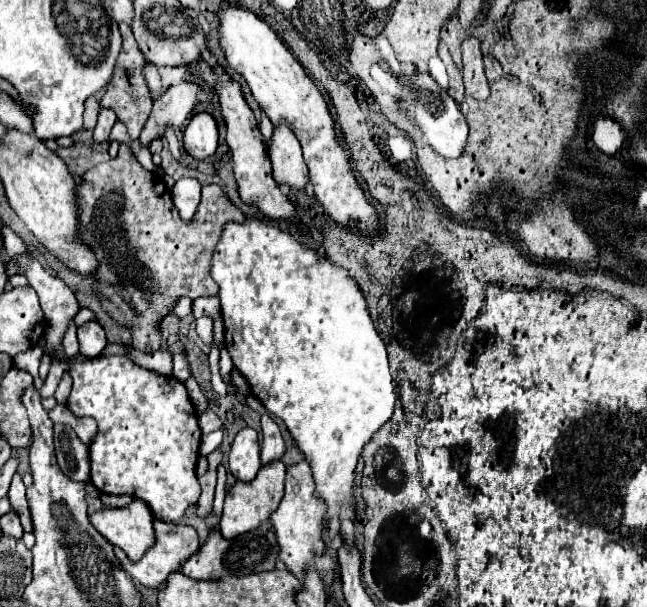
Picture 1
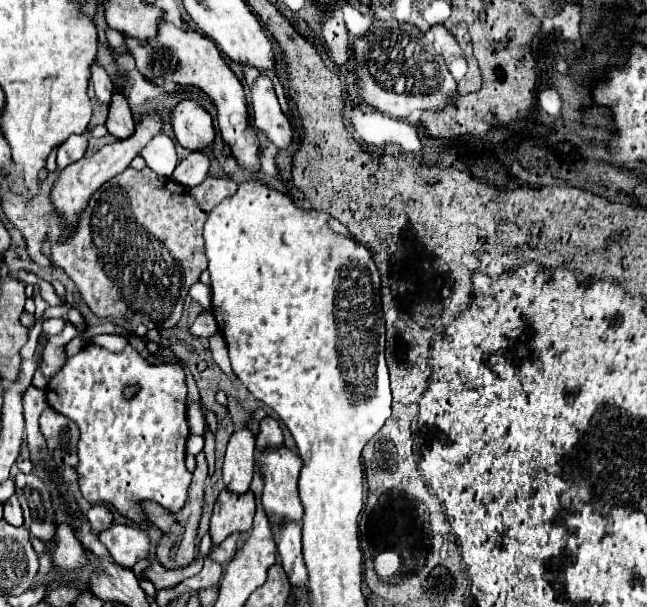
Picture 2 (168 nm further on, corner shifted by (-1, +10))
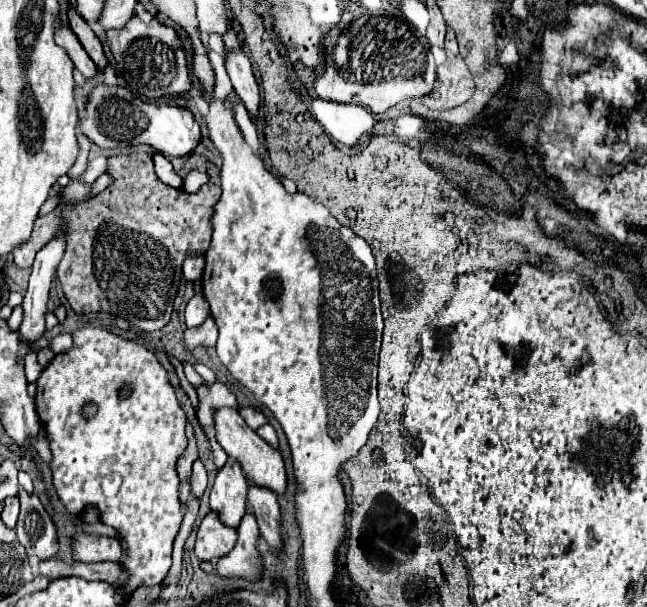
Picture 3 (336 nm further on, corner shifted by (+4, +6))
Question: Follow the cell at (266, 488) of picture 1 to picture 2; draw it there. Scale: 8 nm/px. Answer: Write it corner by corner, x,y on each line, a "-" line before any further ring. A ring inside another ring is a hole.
222,490
210,518
212,544
218,546
224,538
228,538
234,532
242,532
242,534
250,532
254,510
256,506
254,506
252,492
230,494
228,490

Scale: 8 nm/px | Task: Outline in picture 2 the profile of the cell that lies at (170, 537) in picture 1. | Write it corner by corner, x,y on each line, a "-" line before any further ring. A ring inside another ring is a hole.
116,524
100,532
100,542
108,548
112,558
126,568
132,568
138,562
138,558
146,558
150,546
146,530
126,524

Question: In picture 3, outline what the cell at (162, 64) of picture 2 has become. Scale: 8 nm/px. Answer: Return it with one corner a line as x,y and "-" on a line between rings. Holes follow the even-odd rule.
133,16
121,30
107,30
107,44
117,62
117,76
137,94
153,100
167,94
183,94
191,90
193,78
189,72
189,60
181,40
171,26
157,22
143,22

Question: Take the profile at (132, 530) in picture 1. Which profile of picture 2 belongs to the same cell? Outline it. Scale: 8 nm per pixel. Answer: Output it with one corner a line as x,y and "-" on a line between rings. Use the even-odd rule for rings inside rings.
102,504
92,506
90,512
86,514
86,518
88,518
88,522
92,524
92,528
98,530
98,532
110,528
110,524
112,524
112,514
110,514
110,510
108,510
106,506
102,506

